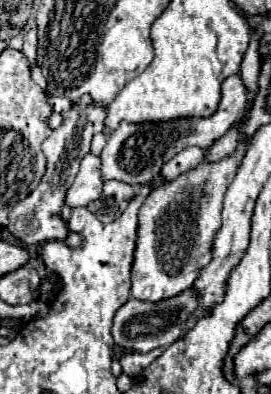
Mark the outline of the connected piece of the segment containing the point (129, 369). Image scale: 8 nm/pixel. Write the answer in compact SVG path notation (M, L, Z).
M155 348L155 350L151 350L149 354L139 354L139 352L129 352L129 354L125 354L123 358L121 358L121 366L123 366L123 372L127 374L127 376L133 376L133 378L137 378L157 356L161 356L163 354L163 348Z

